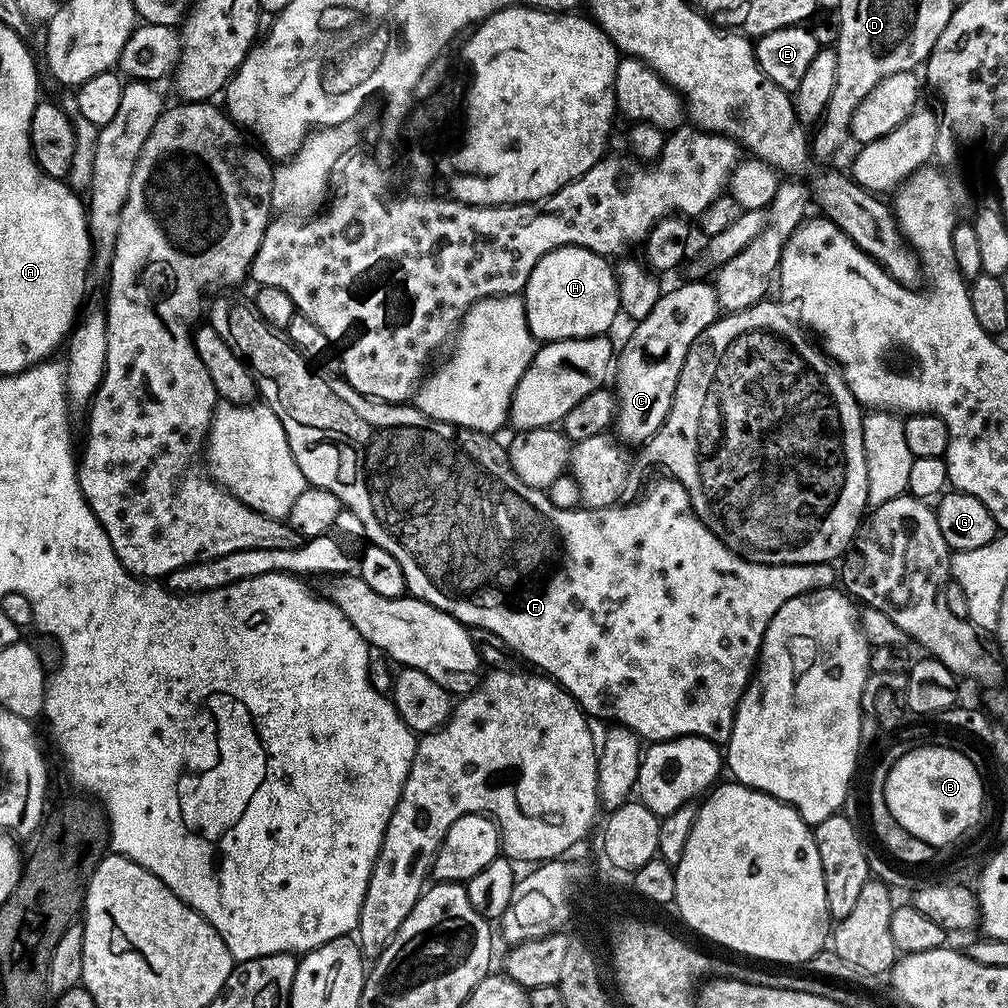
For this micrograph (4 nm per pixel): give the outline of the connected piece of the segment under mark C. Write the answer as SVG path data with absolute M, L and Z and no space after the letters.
M708 282L688 283L692 284L672 288L669 292L667 289L661 294L654 310L650 310L650 314L636 324L630 342L619 349L618 363L614 368L614 432L616 430L615 435L625 445L651 441L652 435L664 425L664 419L672 409L674 390L690 346L718 319L715 287Z

